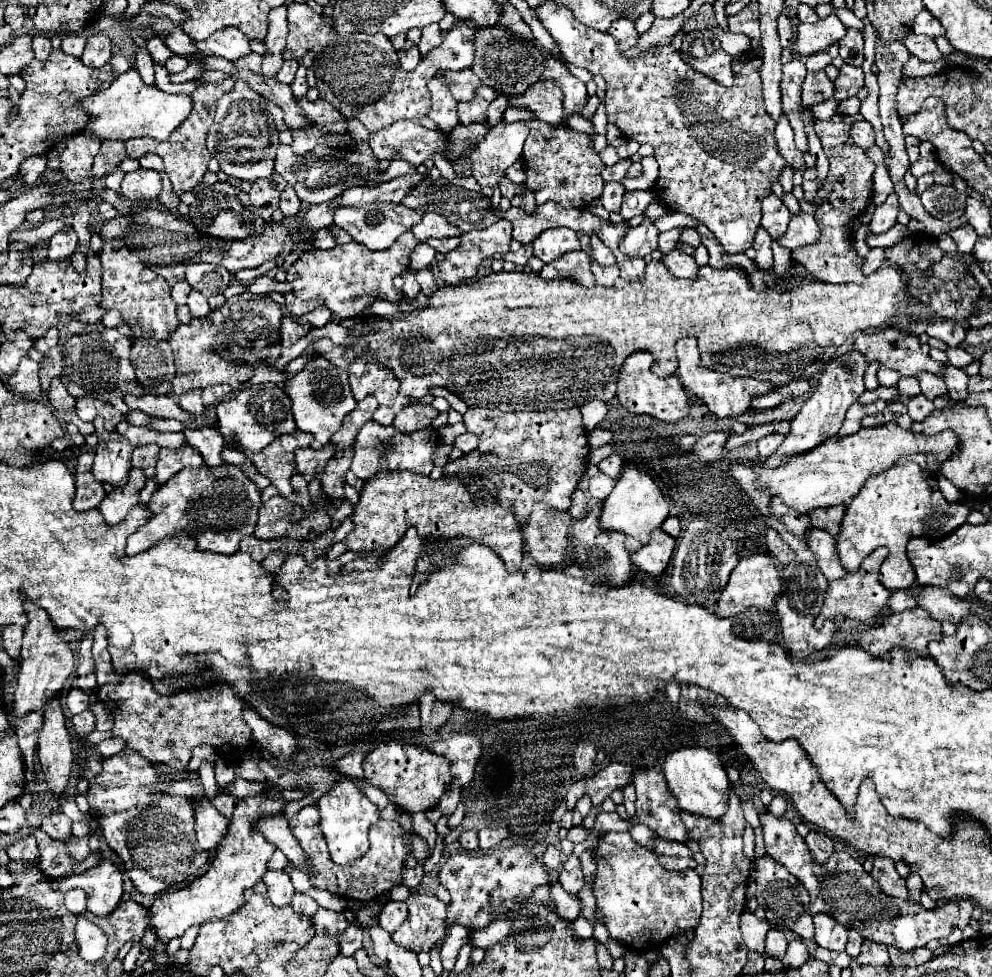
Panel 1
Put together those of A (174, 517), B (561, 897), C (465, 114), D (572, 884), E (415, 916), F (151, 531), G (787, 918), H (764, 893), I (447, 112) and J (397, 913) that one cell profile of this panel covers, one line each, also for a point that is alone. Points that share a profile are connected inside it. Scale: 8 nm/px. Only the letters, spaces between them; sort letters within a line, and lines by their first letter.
A F
B
C
D
E
G H
I
J

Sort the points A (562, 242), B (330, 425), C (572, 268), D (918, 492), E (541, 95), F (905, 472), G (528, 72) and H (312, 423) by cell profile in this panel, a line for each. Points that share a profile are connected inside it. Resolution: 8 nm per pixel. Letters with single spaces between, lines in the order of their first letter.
A
B H
C
D F
E
G

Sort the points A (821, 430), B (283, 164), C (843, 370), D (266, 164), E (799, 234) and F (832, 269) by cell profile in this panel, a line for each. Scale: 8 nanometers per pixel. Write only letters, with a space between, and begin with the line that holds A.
A C
B
D
E
F

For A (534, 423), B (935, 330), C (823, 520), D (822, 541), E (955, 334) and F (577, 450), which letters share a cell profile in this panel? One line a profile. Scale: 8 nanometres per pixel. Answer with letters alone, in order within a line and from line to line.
A F
B E
C
D

